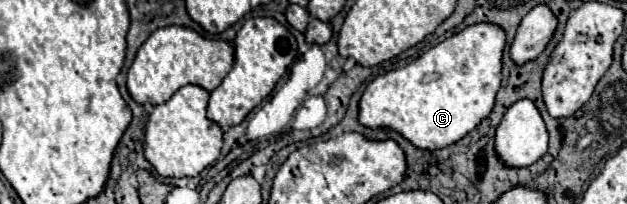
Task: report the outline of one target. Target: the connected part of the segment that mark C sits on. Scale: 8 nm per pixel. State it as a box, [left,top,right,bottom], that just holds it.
[358,23,506,151]

